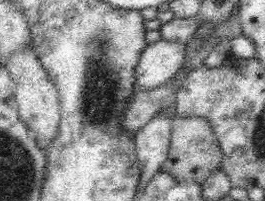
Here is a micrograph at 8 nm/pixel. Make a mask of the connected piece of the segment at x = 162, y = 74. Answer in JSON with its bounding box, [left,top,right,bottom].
[135,41,187,91]

